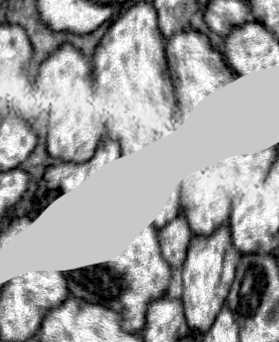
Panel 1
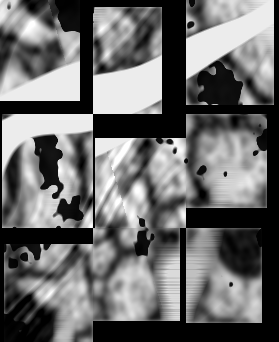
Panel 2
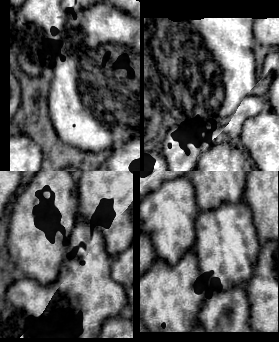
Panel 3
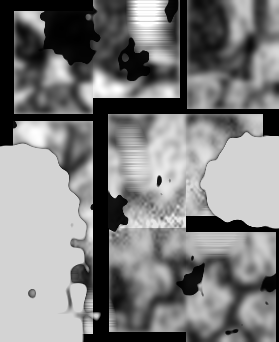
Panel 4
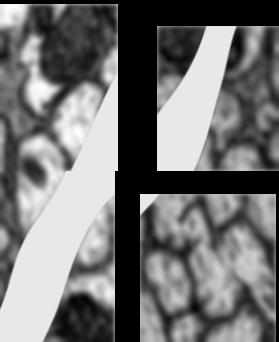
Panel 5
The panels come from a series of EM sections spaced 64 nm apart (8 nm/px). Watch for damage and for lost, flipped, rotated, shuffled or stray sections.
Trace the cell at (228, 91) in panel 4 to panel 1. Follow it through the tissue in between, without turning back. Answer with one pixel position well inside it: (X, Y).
(230, 11)

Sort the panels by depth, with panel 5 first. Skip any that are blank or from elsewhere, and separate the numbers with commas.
5, 2, 1, 3, 4

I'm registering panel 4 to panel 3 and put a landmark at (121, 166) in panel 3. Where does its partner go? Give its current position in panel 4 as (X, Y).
(155, 135)

